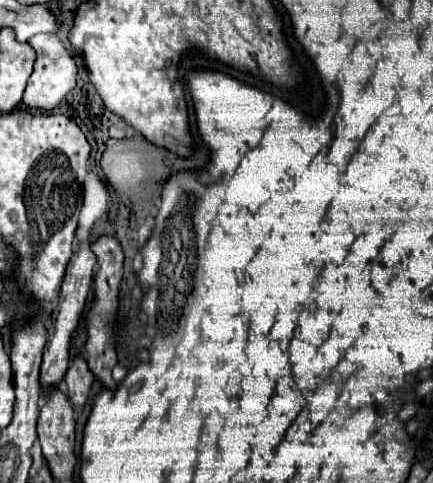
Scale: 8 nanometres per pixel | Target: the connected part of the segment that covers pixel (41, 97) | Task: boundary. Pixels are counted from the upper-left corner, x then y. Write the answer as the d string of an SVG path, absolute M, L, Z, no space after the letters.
M38 34L30 40L32 46L36 46L36 64L34 64L34 72L28 80L26 92L24 92L24 106L28 108L38 108L38 110L54 110L64 98L66 94L76 86L76 62L72 58L72 54L64 48L64 44L58 40L56 34Z

